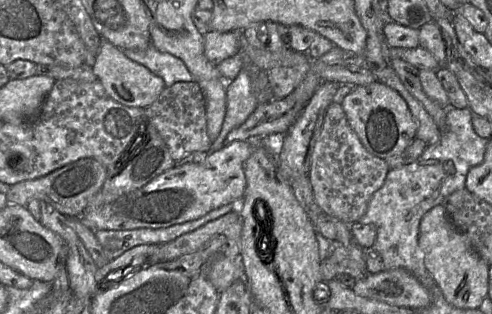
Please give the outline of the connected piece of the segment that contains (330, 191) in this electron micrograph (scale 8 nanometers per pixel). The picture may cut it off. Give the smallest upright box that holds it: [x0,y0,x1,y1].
[308,102,389,224]

